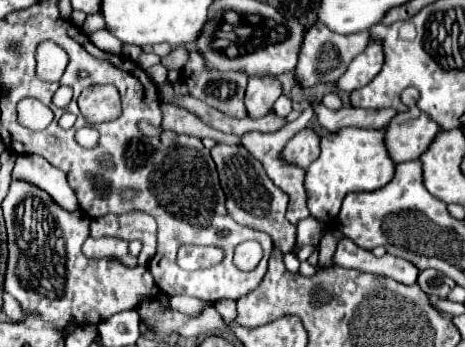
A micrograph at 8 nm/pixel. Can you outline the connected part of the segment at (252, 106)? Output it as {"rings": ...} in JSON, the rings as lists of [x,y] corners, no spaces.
{"rings":[[[249,77],[247,93],[245,93],[245,107],[251,119],[265,117],[271,113],[273,103],[281,95],[281,83],[275,77]]]}

